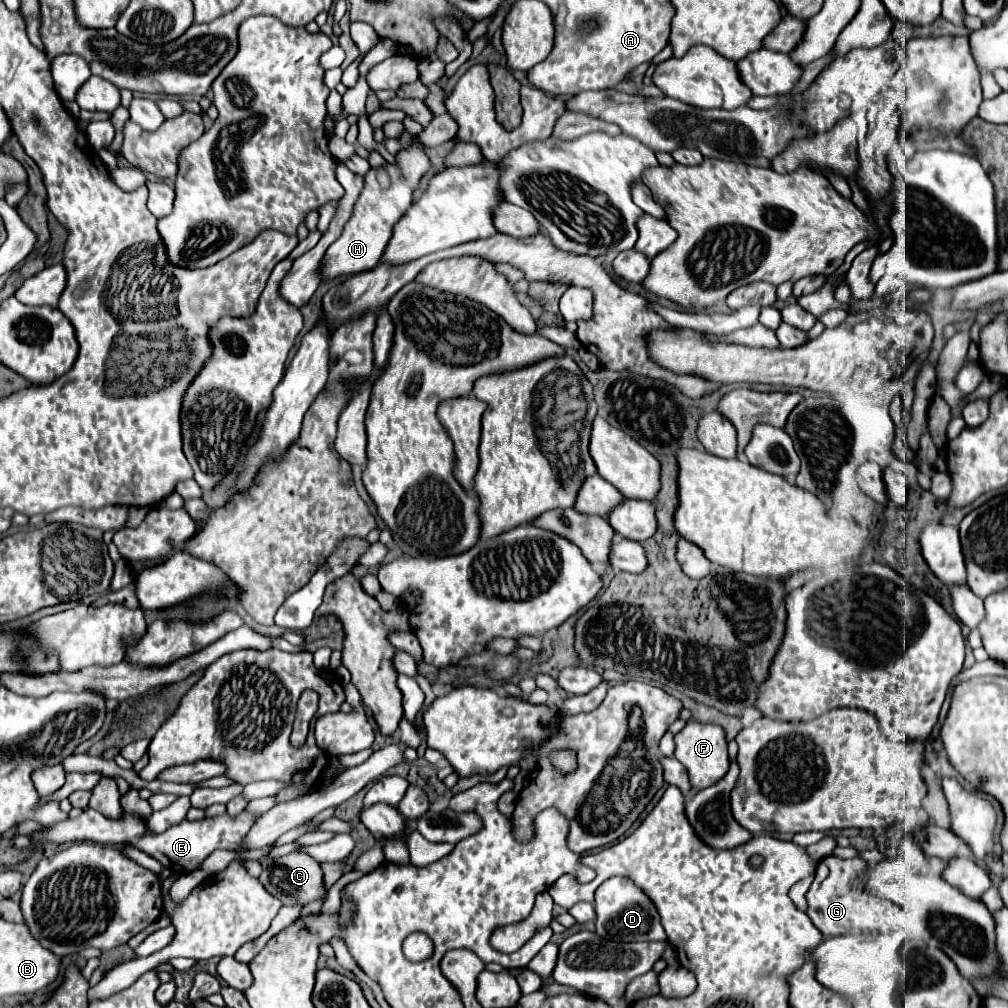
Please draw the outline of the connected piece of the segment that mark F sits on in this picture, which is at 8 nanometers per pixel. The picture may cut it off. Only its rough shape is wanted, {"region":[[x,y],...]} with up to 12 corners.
{"region":[[688,721],[674,735],[692,795],[728,773],[724,729]]}

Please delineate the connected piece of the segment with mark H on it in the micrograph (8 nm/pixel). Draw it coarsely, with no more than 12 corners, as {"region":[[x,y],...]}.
{"region":[[418,135],[374,167],[324,277],[378,265],[432,169]]}

